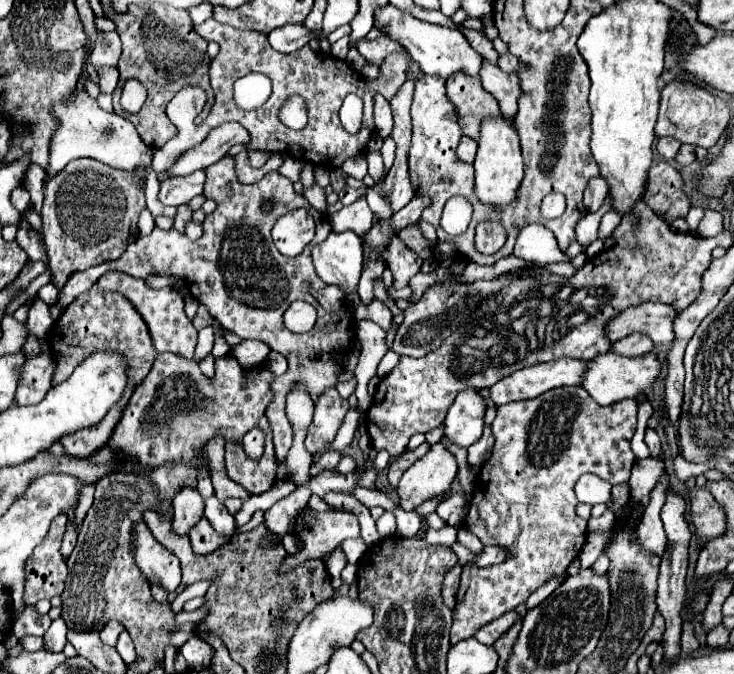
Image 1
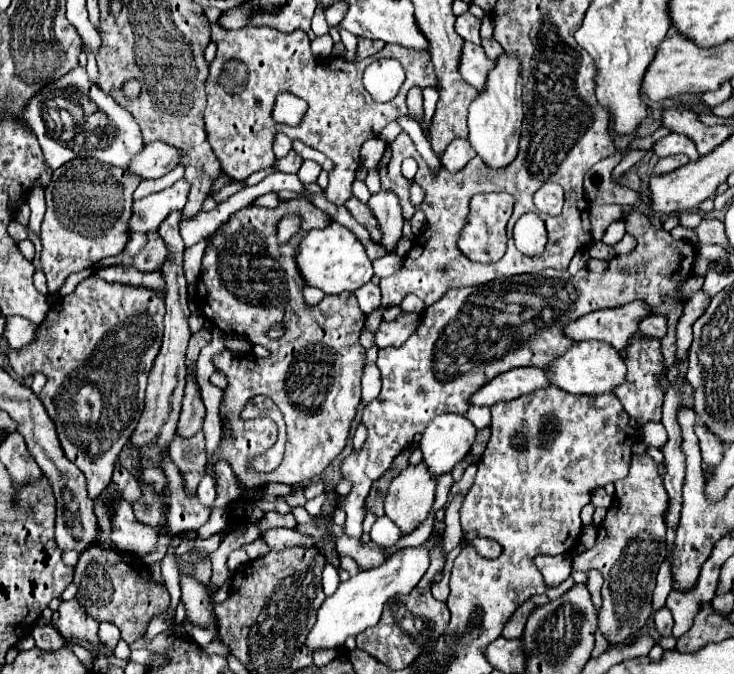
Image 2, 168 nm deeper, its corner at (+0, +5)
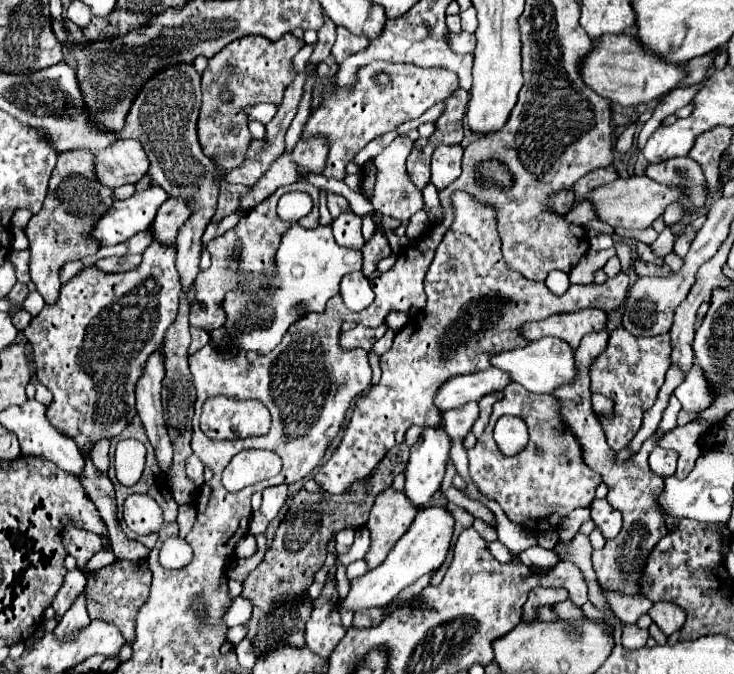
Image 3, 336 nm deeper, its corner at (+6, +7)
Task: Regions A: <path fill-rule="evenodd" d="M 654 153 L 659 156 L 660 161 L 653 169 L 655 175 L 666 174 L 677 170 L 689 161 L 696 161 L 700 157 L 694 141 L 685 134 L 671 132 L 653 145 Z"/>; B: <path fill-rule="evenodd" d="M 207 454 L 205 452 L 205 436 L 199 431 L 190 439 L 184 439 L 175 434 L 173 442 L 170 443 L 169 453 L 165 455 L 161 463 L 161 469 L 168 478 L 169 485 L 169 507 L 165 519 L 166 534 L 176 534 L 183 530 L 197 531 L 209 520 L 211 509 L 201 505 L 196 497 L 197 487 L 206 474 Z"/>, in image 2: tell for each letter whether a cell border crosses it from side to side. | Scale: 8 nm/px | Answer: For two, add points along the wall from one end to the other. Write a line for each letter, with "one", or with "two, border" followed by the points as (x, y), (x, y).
A: two, border (660, 159), (667, 155), (682, 153), (689, 160)
B: two, border (168, 454), (170, 460), (182, 476), (183, 492), (187, 495), (195, 496)

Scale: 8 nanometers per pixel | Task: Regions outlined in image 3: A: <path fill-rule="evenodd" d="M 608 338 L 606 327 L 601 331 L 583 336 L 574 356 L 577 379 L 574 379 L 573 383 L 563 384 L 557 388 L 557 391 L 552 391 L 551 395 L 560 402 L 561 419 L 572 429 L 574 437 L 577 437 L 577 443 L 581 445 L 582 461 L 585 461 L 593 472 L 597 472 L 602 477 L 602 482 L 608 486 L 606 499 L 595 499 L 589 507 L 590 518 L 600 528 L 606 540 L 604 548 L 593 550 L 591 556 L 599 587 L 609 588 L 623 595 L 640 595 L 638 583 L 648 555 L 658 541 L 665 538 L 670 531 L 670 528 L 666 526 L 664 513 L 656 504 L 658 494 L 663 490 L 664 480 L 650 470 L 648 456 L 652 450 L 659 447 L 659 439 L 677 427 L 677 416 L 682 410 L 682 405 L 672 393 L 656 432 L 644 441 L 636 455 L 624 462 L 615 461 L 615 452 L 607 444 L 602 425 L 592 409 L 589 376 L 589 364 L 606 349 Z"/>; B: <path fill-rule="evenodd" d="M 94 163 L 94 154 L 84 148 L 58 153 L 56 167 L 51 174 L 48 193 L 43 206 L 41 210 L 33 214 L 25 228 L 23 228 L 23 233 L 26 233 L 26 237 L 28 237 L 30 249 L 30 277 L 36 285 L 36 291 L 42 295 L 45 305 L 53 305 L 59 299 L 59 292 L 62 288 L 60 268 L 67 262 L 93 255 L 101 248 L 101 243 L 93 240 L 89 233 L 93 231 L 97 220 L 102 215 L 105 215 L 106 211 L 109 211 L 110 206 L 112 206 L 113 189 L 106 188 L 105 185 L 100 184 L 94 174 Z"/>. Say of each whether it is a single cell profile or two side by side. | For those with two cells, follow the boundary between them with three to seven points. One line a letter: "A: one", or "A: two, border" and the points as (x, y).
A: two, border (606, 499), (622, 516), (621, 529), (612, 539), (606, 541)
B: one

